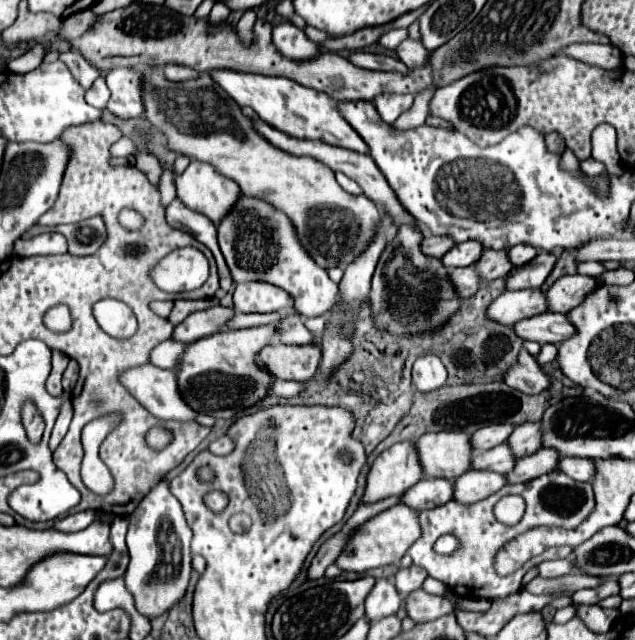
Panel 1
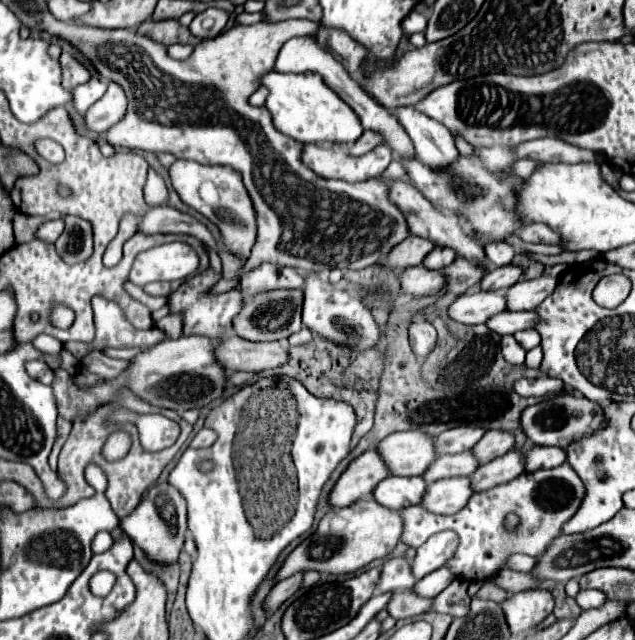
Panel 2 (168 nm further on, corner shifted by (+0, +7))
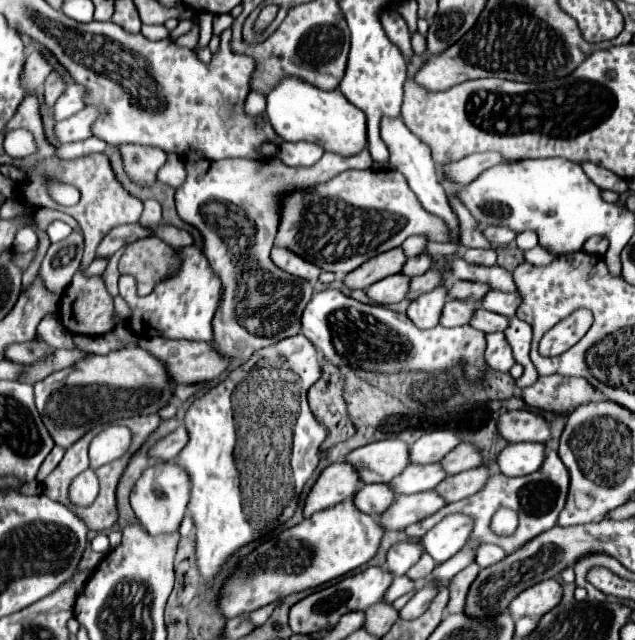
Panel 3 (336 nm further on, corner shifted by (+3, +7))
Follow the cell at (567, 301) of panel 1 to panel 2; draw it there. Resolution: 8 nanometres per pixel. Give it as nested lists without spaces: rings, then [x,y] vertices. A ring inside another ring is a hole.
[[[539,276],[535,280],[519,280],[519,284],[513,284],[505,298],[507,298],[507,310],[519,312],[519,310],[533,310],[537,304],[545,300],[547,294],[555,288],[557,278],[551,276]]]

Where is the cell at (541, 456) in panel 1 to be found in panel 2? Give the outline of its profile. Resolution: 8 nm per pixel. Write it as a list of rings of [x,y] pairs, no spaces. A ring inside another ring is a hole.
[[[521,450],[507,452],[483,466],[479,466],[471,474],[471,488],[473,492],[483,492],[493,486],[505,484],[513,480],[515,476],[523,474],[523,462],[521,462]]]

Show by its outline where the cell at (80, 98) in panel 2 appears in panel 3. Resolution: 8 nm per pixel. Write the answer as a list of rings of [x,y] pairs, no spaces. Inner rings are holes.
[[[68,84],[64,94],[54,104],[54,118],[64,120],[80,112],[84,108],[84,98],[86,98],[86,92],[84,88],[80,88],[80,84]]]

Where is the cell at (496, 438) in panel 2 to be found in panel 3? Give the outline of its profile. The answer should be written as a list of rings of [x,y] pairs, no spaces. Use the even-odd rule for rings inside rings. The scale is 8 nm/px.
[[[460,444],[458,448],[454,448],[444,460],[442,466],[448,474],[458,474],[464,470],[472,470],[478,468],[484,462],[484,454],[480,452],[480,448],[476,448],[476,444]]]

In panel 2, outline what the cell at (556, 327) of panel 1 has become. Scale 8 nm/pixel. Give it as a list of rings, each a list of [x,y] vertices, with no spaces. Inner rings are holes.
[[[499,312],[499,316],[491,316],[485,324],[489,330],[497,334],[515,334],[519,330],[527,330],[535,326],[535,312]]]

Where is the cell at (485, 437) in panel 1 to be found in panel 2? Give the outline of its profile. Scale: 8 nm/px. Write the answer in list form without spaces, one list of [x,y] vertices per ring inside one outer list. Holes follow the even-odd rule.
[[[471,426],[445,430],[435,438],[435,452],[437,456],[441,456],[441,454],[459,454],[471,450],[481,440],[483,434],[485,434],[483,428],[471,428]]]

